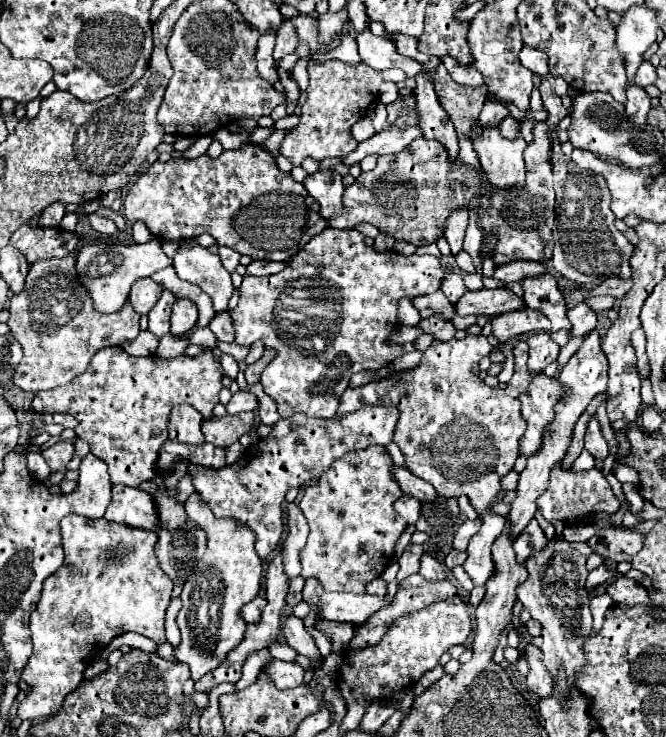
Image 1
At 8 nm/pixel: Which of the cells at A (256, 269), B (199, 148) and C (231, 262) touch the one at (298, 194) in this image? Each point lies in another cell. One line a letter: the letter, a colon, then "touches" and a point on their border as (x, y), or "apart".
A: touches (270, 260)
B: touches (194, 157)
C: touches (231, 247)

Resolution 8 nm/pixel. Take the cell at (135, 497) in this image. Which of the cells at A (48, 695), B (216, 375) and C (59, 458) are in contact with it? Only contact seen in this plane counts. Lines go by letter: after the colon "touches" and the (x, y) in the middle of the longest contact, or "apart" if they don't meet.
A: touches (130, 525)
B: touches (125, 484)
C: apart

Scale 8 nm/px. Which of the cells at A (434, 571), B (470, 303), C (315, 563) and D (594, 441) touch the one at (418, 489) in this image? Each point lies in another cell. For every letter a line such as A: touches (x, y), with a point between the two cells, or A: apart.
A: apart
B: apart
C: touches (397, 480)
D: apart

